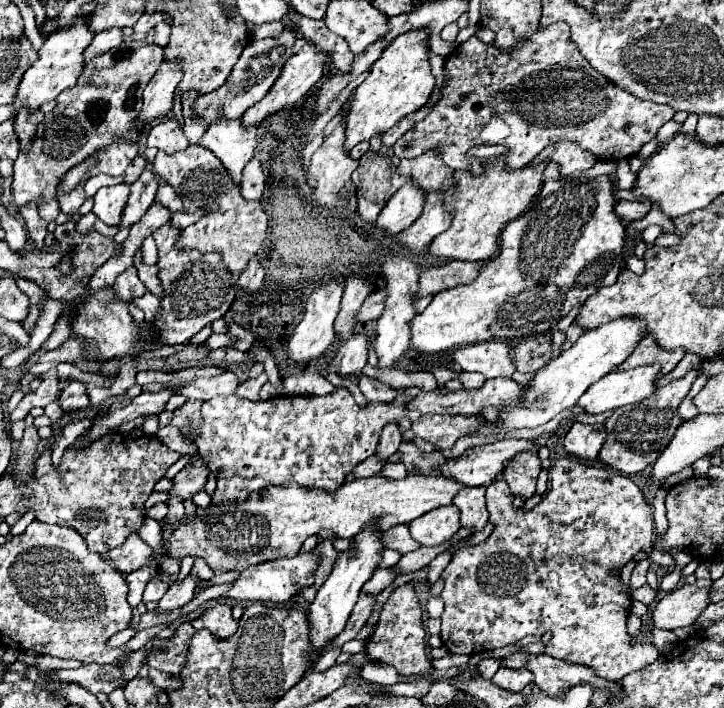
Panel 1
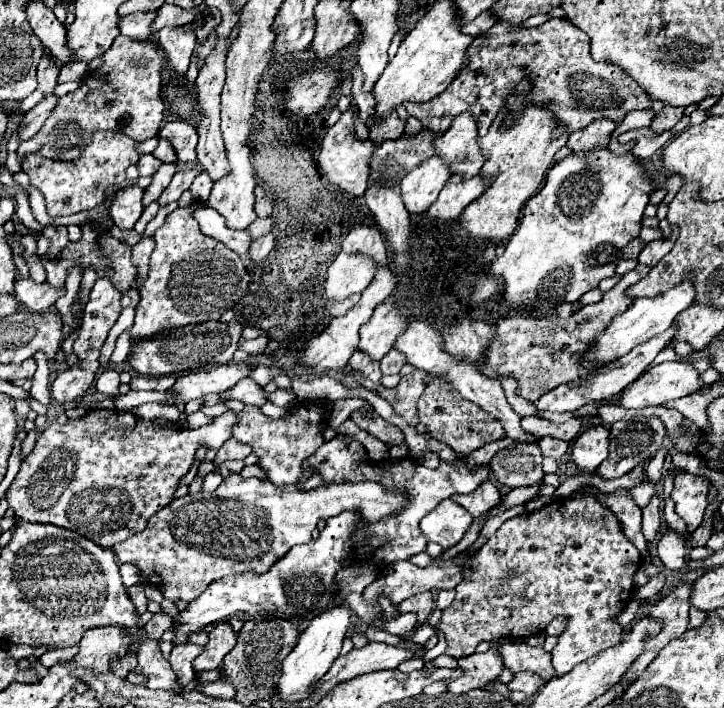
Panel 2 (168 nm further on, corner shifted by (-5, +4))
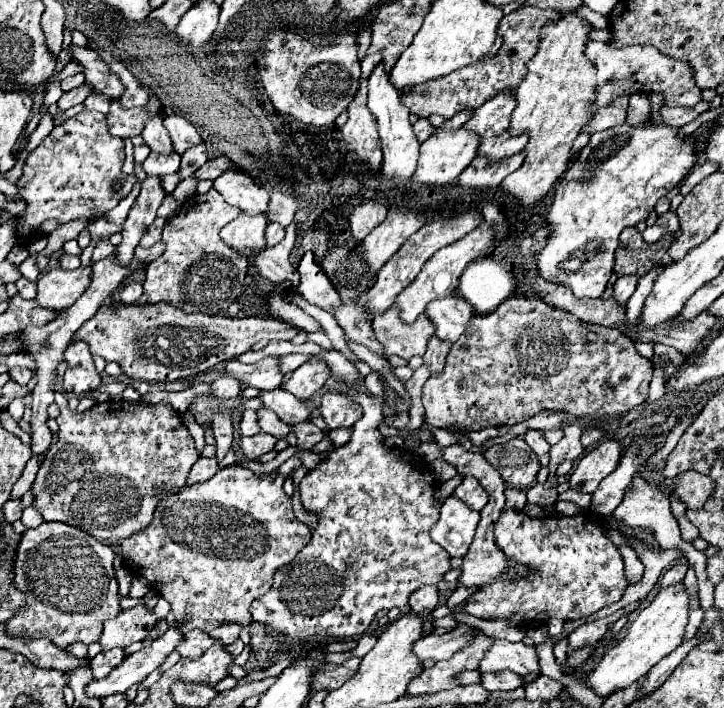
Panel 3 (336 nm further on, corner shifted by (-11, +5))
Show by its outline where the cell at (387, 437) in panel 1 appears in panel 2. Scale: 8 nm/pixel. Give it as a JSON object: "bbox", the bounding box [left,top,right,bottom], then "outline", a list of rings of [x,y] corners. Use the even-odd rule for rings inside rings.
{"bbox":[393,370,425,426],"outline":[[[415,370],[413,374],[407,374],[401,378],[401,382],[397,384],[395,392],[395,402],[393,402],[393,410],[409,424],[415,426],[417,420],[417,398],[421,396],[421,392],[425,390],[425,372]]]}

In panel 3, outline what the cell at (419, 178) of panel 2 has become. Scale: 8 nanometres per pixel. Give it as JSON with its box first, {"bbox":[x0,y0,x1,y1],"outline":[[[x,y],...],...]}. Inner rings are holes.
{"bbox":[413,125,479,185],"outline":[[[465,125],[459,129],[449,129],[449,131],[435,131],[425,143],[421,143],[421,157],[417,171],[413,175],[413,181],[417,183],[431,183],[431,185],[447,185],[455,181],[475,159],[477,149],[479,149],[479,135],[467,129]]]}

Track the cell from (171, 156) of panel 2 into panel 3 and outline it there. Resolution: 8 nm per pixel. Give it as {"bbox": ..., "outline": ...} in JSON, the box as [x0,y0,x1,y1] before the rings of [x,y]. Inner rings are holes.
{"bbox":[141,115,173,153],"outline":[[[155,115],[149,117],[145,121],[143,133],[141,133],[143,141],[151,147],[151,151],[159,151],[159,153],[173,153],[171,149],[171,139],[167,137],[167,129],[163,127],[163,117]]]}

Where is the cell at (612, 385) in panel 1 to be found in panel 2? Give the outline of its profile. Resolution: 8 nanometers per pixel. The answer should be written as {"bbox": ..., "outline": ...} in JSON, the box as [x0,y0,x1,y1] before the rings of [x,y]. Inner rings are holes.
{"bbox":[613,362,703,410],"outline":[[[663,362],[651,366],[625,390],[621,390],[613,404],[641,410],[653,404],[665,404],[689,396],[699,386],[703,386],[703,382],[699,380],[699,372],[693,366],[683,362]]]}

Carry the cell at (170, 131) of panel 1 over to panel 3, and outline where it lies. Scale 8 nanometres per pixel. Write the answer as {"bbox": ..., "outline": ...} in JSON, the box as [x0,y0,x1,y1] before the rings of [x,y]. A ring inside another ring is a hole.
{"bbox":[163,115,201,153],"outline":[[[179,115],[165,117],[163,123],[165,123],[167,131],[169,131],[173,149],[177,153],[185,153],[189,147],[193,147],[193,145],[197,145],[201,141],[201,135],[197,133],[197,129],[185,117],[179,117]]]}

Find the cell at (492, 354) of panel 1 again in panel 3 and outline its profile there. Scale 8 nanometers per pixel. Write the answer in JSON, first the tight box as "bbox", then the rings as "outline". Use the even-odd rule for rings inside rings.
{"bbox":[425,293,475,343],"outline":[[[457,293],[443,299],[435,299],[425,309],[425,317],[437,329],[437,337],[451,343],[459,339],[459,335],[465,331],[473,315],[475,313],[471,305]]]}

